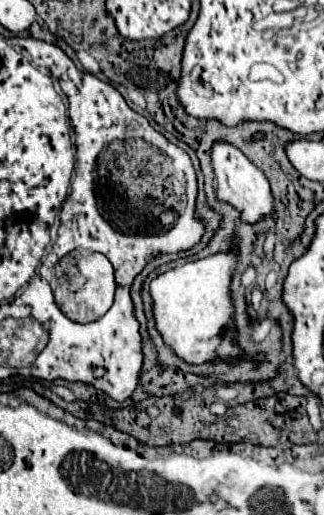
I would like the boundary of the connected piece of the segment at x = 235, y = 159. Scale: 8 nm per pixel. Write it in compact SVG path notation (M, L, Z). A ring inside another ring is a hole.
M215 141L211 149L211 159L213 159L213 171L215 171L215 183L217 183L217 197L221 201L231 203L235 209L239 209L243 221L255 223L263 215L269 215L273 211L269 181L265 173L255 163L251 163L243 151L239 151L235 145L227 141Z

